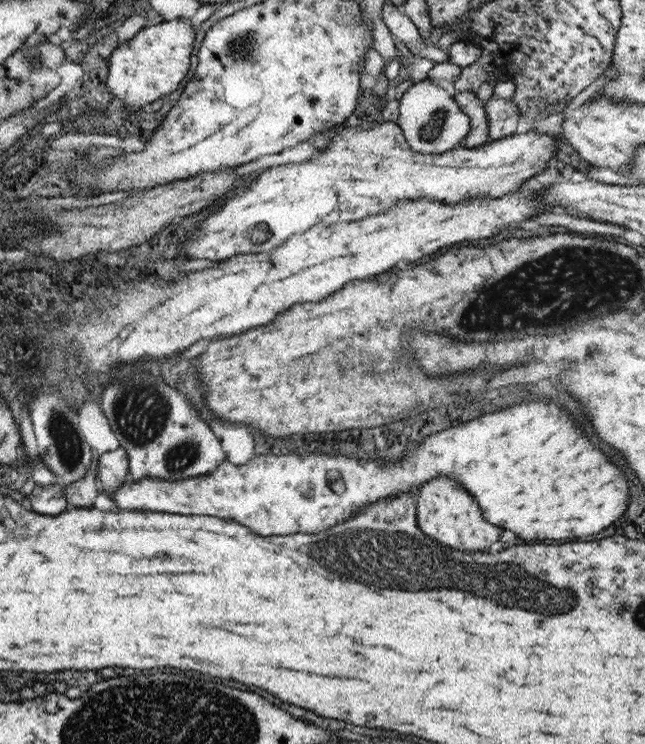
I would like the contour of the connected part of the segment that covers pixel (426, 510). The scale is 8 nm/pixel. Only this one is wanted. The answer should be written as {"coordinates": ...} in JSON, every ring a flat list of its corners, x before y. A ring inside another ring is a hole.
{"coordinates":[[447,476,425,481,418,488,415,517,419,530,436,540,440,545,460,550,461,552,485,551,490,545,499,543,501,530,483,520,476,500,456,480]]}

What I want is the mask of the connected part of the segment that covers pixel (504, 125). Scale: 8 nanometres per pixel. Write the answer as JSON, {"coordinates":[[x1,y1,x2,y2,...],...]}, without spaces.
{"coordinates":[[491,96,484,103,484,111,488,124,488,135,492,140,508,137,515,132,515,124,519,114,511,103,511,98,495,98]]}

